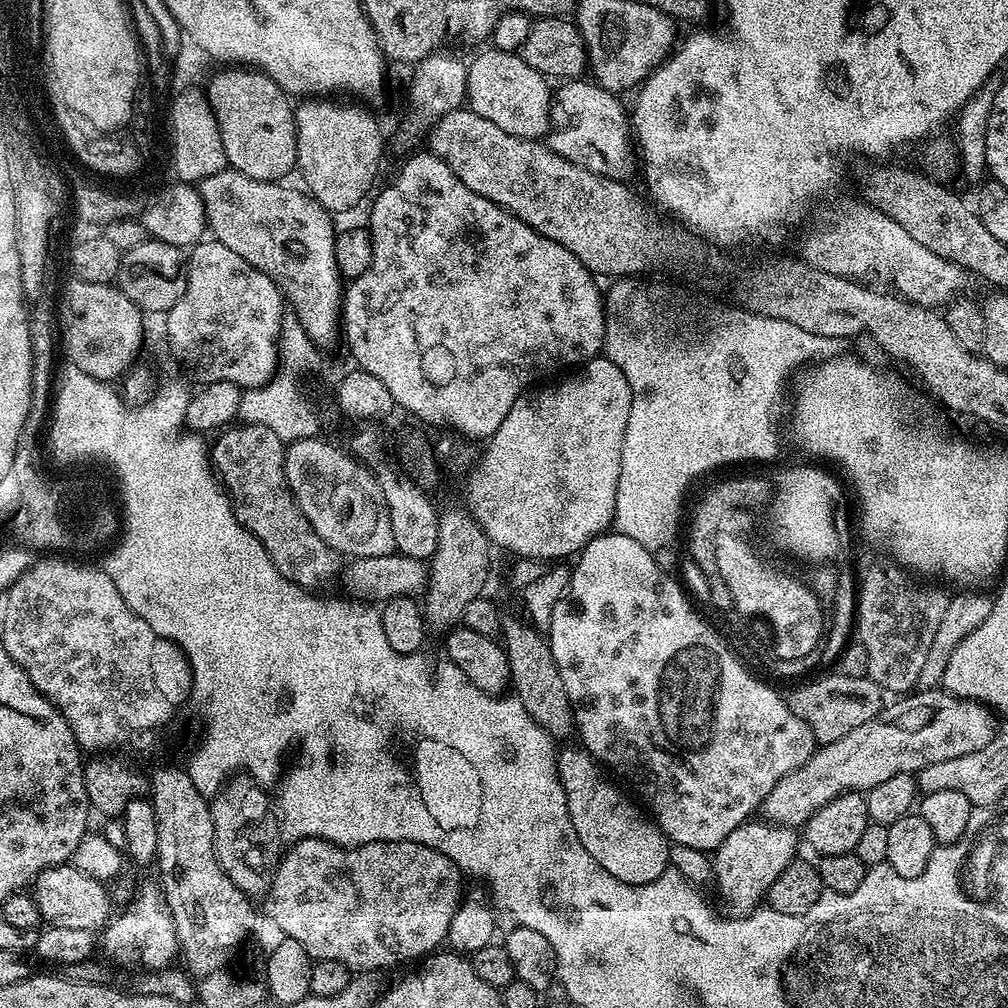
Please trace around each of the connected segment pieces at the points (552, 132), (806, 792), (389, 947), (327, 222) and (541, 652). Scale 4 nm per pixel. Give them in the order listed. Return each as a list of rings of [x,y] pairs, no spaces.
[[[572,78],[559,89],[555,89],[552,97],[552,115],[550,117],[550,127],[546,137],[547,147],[556,152],[562,158],[582,166],[599,176],[619,177],[619,172],[624,172],[628,168],[628,159],[633,159],[634,152],[630,147],[630,116],[620,105],[619,95],[607,92],[605,88],[588,78]]]
[[[916,690],[897,700],[900,701],[889,708],[887,705],[870,722],[862,722],[858,730],[850,730],[846,738],[838,738],[838,742],[817,747],[805,764],[776,783],[774,790],[761,802],[759,815],[764,815],[761,817],[769,824],[799,829],[808,823],[815,812],[822,810],[826,802],[838,798],[843,792],[866,794],[874,786],[894,778],[894,774],[919,774],[926,766],[934,766],[934,762],[947,762],[949,758],[962,758],[962,754],[974,754],[989,744],[998,731],[998,725],[983,707],[961,700],[958,696],[949,696],[943,690]]]
[[[318,838],[297,840],[289,848],[292,849],[289,852],[287,849],[281,855],[276,871],[272,873],[272,884],[266,893],[268,916],[276,923],[280,934],[294,938],[294,942],[302,942],[302,946],[306,946],[306,950],[312,955],[313,961],[337,960],[339,964],[343,964],[353,973],[376,974],[379,973],[379,968],[392,968],[395,964],[402,963],[403,960],[416,960],[419,956],[427,957],[441,947],[440,943],[443,945],[447,941],[450,924],[462,901],[462,891],[460,892],[462,873],[459,866],[446,854],[439,852],[437,848],[409,840],[383,840],[373,844],[363,844],[357,848],[339,848],[337,844]]]
[[[276,182],[276,200],[268,204],[270,208],[262,210],[262,218],[254,216],[252,222],[258,222],[254,232],[262,232],[262,252],[258,250],[258,262],[250,262],[260,272],[265,272],[271,280],[276,281],[283,299],[293,304],[294,313],[305,328],[306,334],[313,342],[337,339],[338,329],[342,324],[342,277],[336,265],[337,229],[332,229],[333,217],[317,200],[313,200],[307,191],[299,187],[287,188]]]
[[[508,614],[501,617],[500,634],[511,668],[511,687],[522,706],[526,706],[530,718],[534,718],[534,722],[538,722],[538,726],[542,726],[542,730],[553,738],[564,736],[568,731],[571,733],[574,728],[572,703],[558,671],[559,659],[553,647],[551,650],[544,636],[531,623]]]

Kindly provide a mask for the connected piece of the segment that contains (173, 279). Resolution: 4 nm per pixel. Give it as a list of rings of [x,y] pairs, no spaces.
[[[147,238],[141,244],[123,251],[115,283],[141,311],[166,314],[181,300],[188,284],[185,253],[173,244]]]

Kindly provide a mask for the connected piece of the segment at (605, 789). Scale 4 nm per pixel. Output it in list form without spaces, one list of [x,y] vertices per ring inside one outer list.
[[[583,747],[559,749],[556,773],[566,790],[570,818],[584,849],[618,882],[652,884],[669,871],[669,841],[639,807],[635,808],[606,777],[601,765]]]

